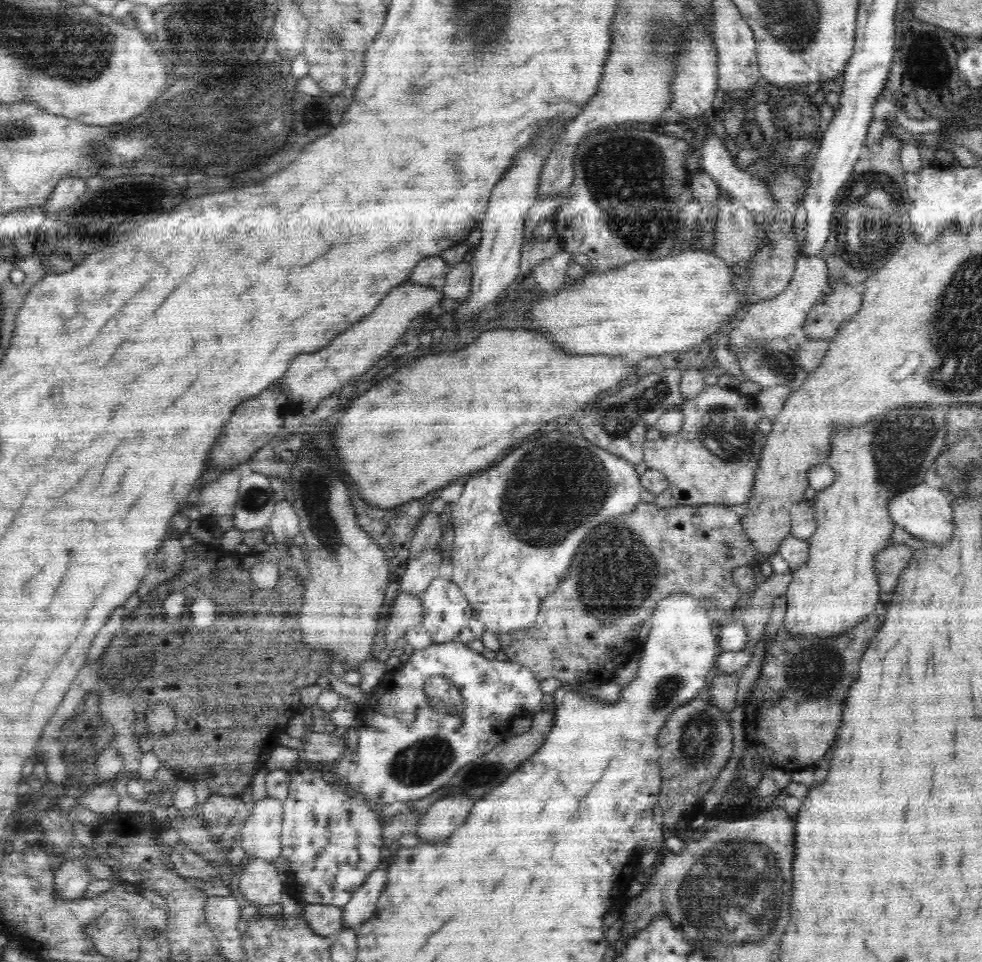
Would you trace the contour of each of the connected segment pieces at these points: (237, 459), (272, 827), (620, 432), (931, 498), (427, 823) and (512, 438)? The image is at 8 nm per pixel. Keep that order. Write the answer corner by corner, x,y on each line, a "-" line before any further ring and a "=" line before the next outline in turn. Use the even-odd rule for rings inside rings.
272,384
266,392
260,392
258,398
244,402
226,422
224,432
220,434
216,446
210,452
210,465
220,470
238,466
239,463
252,459
262,446
274,442
283,435
283,417
281,408
287,402
286,395
279,388
279,384
=
275,798
256,801
240,830
245,858
274,862
282,854
283,803
=
662,370
656,374
640,376
632,386
620,388
620,392
610,394
594,402
580,420
582,436
594,446
608,451
628,462
639,463
644,461
643,447
648,430
655,428
656,422
669,408
677,408
684,400
679,389
682,370
=
925,482
906,488
902,494
896,494
888,502
888,510
893,521
904,530
908,531
918,540
932,542
936,546
946,546
954,532
954,510
952,510
951,496
942,490
934,489
=
460,794
442,797
432,803
425,812
426,816
420,817
415,831
420,841
430,844
446,842
450,834
462,826
462,822
466,822
466,816
470,814
470,808
476,800
=
492,330
454,354
430,354
400,368
394,378
370,388
350,404
336,428
336,446
350,478
360,486
360,496
380,508
426,496
468,472
492,464
510,446
540,430
550,420
574,416
592,404
602,392
622,386
636,370
626,360
594,354
566,354
544,334
528,330

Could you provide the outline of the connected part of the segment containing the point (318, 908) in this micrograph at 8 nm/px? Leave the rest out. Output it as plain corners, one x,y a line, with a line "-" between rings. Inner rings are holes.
302,904
302,918
320,936
338,933
342,928
342,907
328,904

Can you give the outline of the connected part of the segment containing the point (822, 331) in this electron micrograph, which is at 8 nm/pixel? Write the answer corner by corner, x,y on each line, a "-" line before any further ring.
836,280
834,288
827,290
799,332
804,338
830,339
838,334
838,328
860,313
862,309
862,290
858,286
849,286
843,280

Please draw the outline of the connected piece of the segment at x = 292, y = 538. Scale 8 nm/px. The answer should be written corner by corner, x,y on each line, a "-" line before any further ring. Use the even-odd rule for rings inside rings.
291,501
276,503
269,526
277,544
291,547
299,541
299,516

